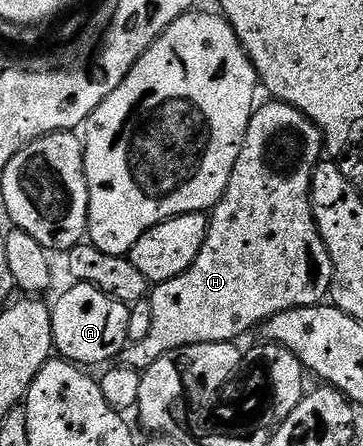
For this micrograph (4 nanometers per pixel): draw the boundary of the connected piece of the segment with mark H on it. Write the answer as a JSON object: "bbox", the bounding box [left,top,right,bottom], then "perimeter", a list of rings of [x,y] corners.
{"bbox":[122,99,332,371],"perimeter":[[[268,99],[268,102],[261,104],[255,110],[246,127],[246,139],[242,143],[242,151],[238,155],[238,163],[234,163],[234,171],[230,175],[230,183],[222,195],[222,199],[211,210],[208,218],[208,234],[206,243],[202,243],[202,251],[198,251],[198,259],[194,259],[192,266],[182,275],[170,279],[166,283],[155,286],[151,290],[150,300],[153,307],[153,323],[151,324],[150,333],[146,339],[136,344],[129,344],[122,354],[123,364],[128,365],[131,369],[141,371],[149,369],[158,359],[162,359],[170,351],[190,347],[198,343],[222,343],[223,341],[235,342],[236,337],[243,333],[248,333],[252,328],[263,326],[265,321],[269,321],[274,315],[282,311],[290,311],[298,307],[307,305],[321,304],[329,296],[332,288],[332,260],[328,254],[326,243],[316,226],[316,220],[312,214],[312,176],[316,166],[322,160],[322,154],[325,152],[324,135],[320,129],[308,118],[302,111],[298,111],[294,106],[286,104],[284,101]]]}

